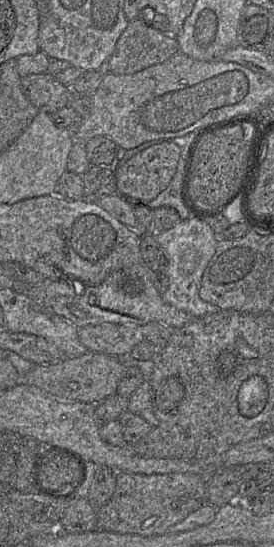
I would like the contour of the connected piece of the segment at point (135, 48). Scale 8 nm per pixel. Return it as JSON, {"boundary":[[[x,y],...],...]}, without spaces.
{"boundary":[[[137,18],[129,22],[120,35],[114,51],[108,59],[109,73],[116,75],[133,74],[147,67],[162,63],[179,52],[179,45],[174,36],[164,34]]]}

